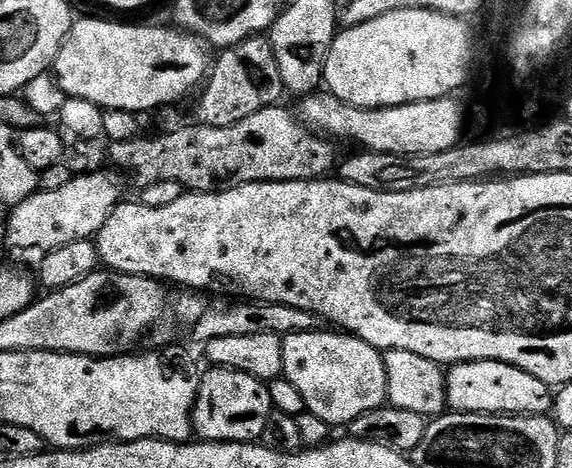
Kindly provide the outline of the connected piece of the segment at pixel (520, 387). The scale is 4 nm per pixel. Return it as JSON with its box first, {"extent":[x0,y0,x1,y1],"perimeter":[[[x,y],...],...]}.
{"extent":[446,361,554,415],"perimeter":[[[464,361],[446,372],[448,408],[455,413],[503,413],[545,415],[553,408],[554,390],[535,375],[527,375],[514,365],[498,361]]]}

